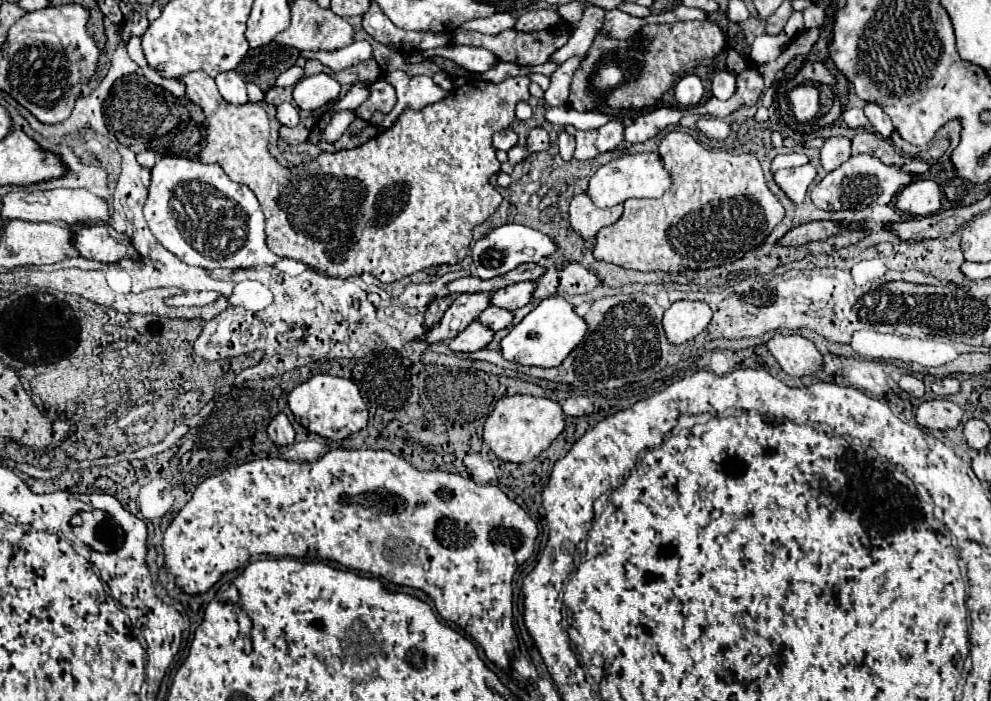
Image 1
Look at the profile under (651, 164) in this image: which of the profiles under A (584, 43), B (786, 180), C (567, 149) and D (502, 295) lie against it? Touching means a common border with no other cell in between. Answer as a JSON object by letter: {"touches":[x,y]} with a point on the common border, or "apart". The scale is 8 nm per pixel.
{"A":"apart","B":"apart","C":"apart","D":"apart"}

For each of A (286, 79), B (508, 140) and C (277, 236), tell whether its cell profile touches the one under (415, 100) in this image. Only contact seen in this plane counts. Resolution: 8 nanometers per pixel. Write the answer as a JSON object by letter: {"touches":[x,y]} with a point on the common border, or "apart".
{"A":"apart","B":"apart","C":{"touches":[418,109]}}

